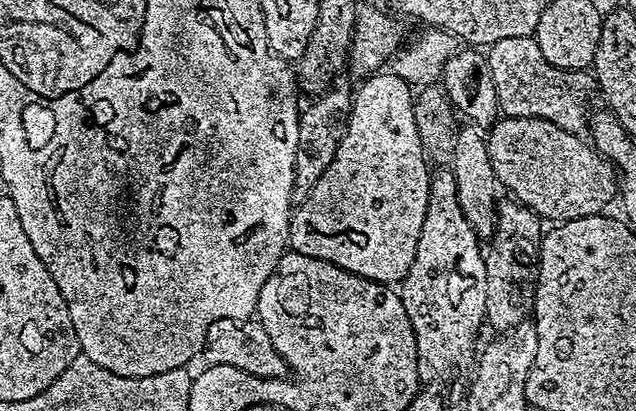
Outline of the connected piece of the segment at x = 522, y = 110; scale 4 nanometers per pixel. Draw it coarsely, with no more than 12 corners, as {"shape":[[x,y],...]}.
{"shape":[[535,35],[486,57],[505,117],[589,127],[589,73],[548,64]]}

